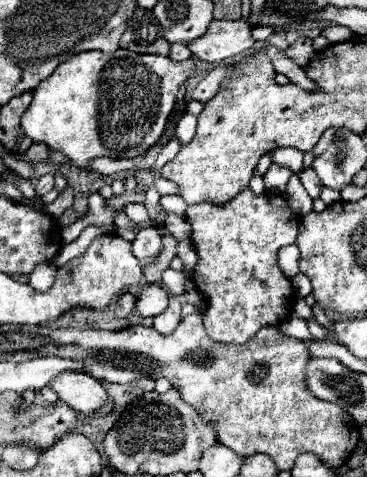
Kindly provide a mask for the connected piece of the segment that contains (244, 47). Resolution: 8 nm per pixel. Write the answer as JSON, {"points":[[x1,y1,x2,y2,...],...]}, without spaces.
{"points":[[212,20,208,32,192,40,188,46,192,54,204,62,224,62,240,54,248,54,254,48,256,40,252,38,252,26,248,20]]}

